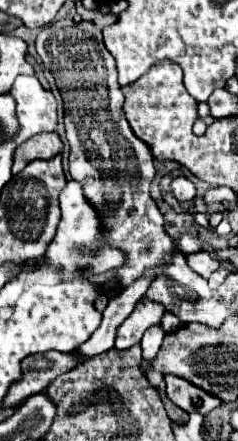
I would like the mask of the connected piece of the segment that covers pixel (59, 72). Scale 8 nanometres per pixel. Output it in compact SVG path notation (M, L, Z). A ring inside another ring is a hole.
M64 17L50 23L50 27L42 27L36 37L36 51L54 75L62 99L66 99L64 125L70 143L70 175L84 185L88 201L100 211L108 243L126 251L124 267L90 277L90 281L104 287L106 281L116 279L122 287L128 287L142 277L144 269L158 267L162 255L174 247L164 227L166 221L150 197L150 183L156 175L150 147L132 133L126 121L114 57L104 47L102 33L92 21L76 23ZM70 39L76 39L76 43Z

